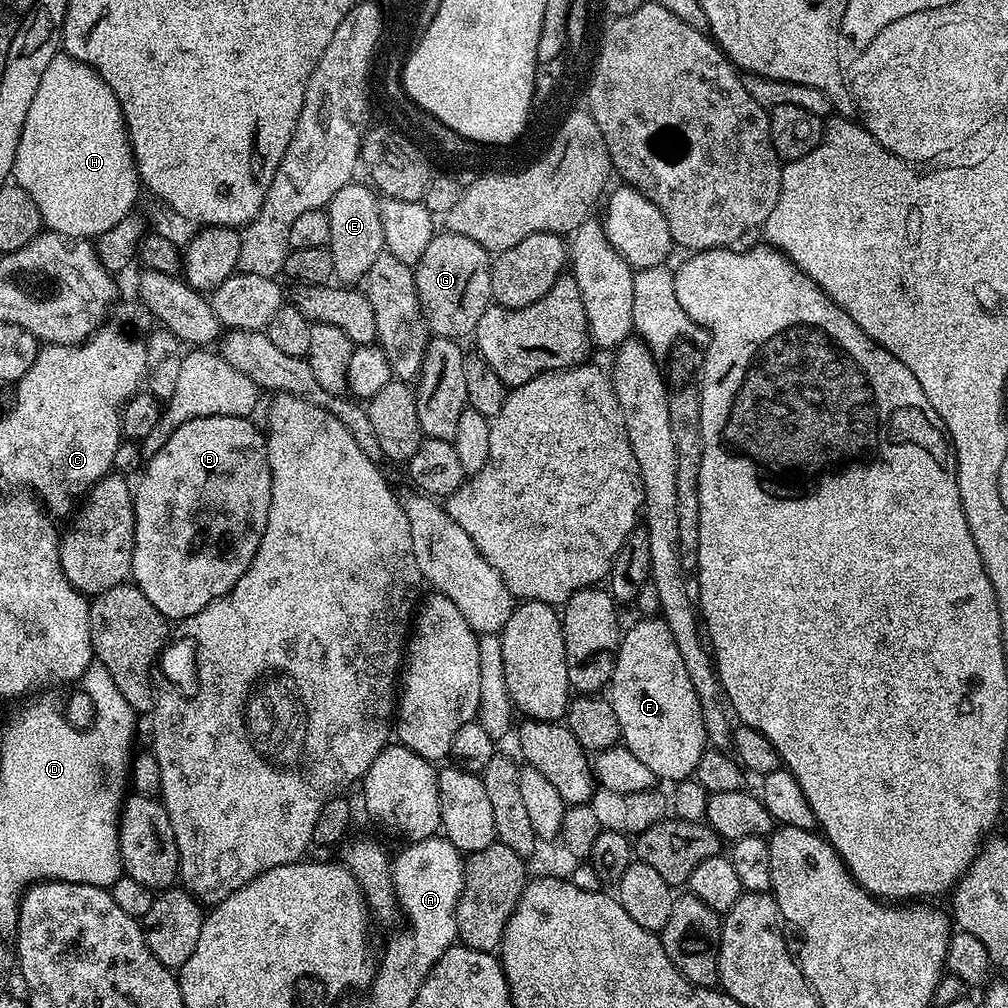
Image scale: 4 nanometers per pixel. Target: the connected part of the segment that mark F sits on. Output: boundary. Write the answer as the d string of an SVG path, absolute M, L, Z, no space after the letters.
M663 618L655 619L640 620L629 632L627 629L621 635L620 650L616 653L616 665L610 681L610 699L618 716L623 747L628 748L630 754L634 754L634 758L642 761L661 781L675 782L687 780L695 773L698 758L702 758L706 750L706 737L698 694L694 694L694 685L686 675L678 646L674 646L674 634L670 634L670 626L666 626Z

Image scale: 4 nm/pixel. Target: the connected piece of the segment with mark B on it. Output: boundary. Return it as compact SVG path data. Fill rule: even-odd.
M203 416L202 418L190 418L190 422L182 422L178 430L163 437L160 449L143 465L139 473L140 485L134 488L134 514L136 515L136 529L134 530L134 550L132 551L132 574L131 579L136 587L154 602L156 609L170 622L179 622L198 614L210 602L227 594L246 574L254 554L258 550L258 542L262 542L262 534L266 530L266 522L270 514L270 502L272 501L272 471L268 461L268 441L265 433L260 432L252 425L253 421L248 418L226 418L225 416Z

